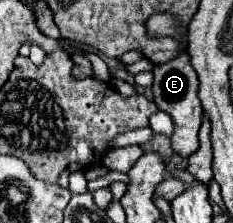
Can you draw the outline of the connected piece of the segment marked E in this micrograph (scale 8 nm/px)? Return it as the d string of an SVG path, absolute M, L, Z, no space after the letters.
M182 49L180 55L164 65L154 67L154 101L160 111L168 113L174 123L176 131L172 137L172 149L180 155L192 155L198 149L198 129L202 123L202 105L198 101L198 77L194 73L194 67L190 65L190 53L188 49Z

